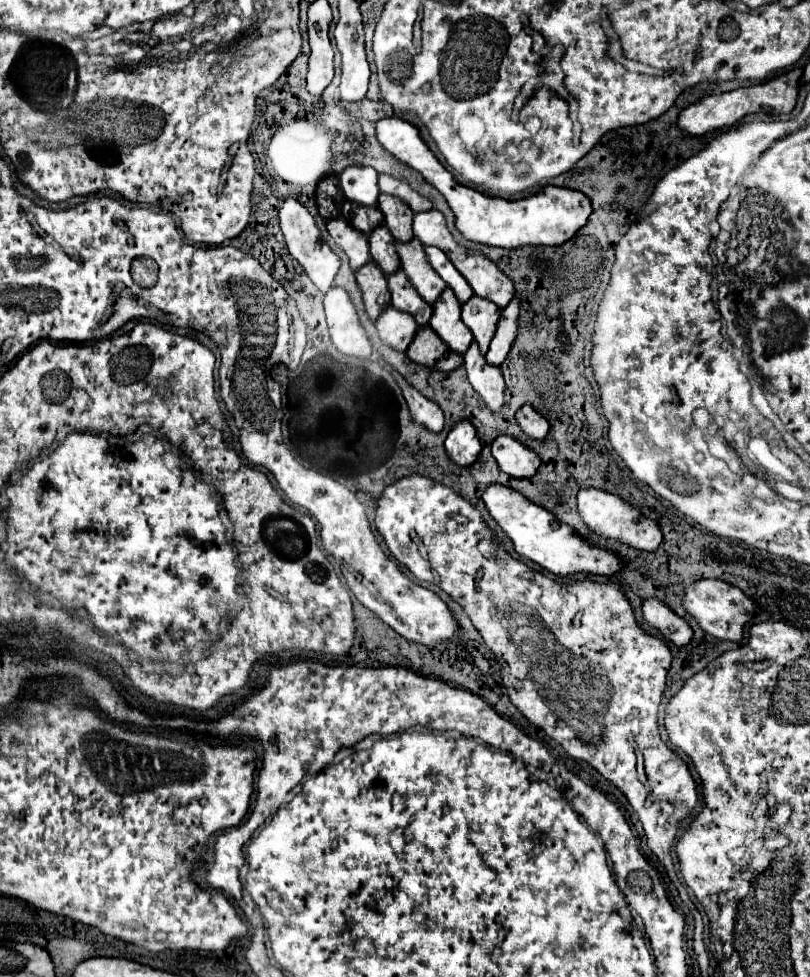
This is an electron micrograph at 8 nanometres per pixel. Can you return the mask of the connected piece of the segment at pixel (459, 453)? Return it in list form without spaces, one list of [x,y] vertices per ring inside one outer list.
[[[459,420],[449,432],[449,436],[445,440],[445,448],[447,448],[449,458],[455,464],[459,464],[459,466],[473,464],[481,452],[481,442],[477,438],[475,426],[467,420]]]

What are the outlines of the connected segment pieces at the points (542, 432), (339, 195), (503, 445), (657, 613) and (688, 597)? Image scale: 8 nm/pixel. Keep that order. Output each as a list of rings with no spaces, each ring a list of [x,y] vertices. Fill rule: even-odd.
[[[525,404],[517,410],[517,422],[519,422],[521,430],[535,440],[543,440],[551,428],[549,420],[545,416],[541,416],[531,404]]]
[[[335,174],[325,176],[317,186],[317,206],[319,206],[321,218],[325,220],[337,218],[343,202],[345,202],[345,196],[343,196],[343,190],[339,190],[339,178]]]
[[[507,434],[495,438],[495,442],[491,444],[491,452],[499,468],[511,478],[531,478],[541,466],[541,458],[537,452]]]
[[[657,596],[647,598],[643,602],[643,616],[645,620],[655,626],[657,630],[661,630],[661,634],[671,640],[677,646],[685,646],[691,642],[693,638],[693,630],[689,626],[689,622],[685,618],[681,618],[679,614],[675,614],[663,600],[659,600]]]
[[[699,580],[691,584],[683,596],[683,604],[707,634],[719,640],[733,640],[733,642],[741,642],[743,626],[755,616],[757,610],[755,600],[747,598],[737,586],[723,580]]]

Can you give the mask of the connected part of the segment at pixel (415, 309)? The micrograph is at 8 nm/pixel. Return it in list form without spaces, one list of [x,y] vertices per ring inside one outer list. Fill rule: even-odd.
[[[399,268],[395,274],[389,274],[387,280],[389,280],[391,304],[397,310],[405,310],[405,312],[413,314],[413,318],[419,326],[429,324],[433,308],[419,296],[415,286],[407,280],[407,274],[403,272],[403,268]]]

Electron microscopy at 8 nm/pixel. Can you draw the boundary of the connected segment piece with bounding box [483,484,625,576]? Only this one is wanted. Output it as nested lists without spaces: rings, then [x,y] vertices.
[[[489,484],[483,494],[483,502],[485,502],[487,510],[491,512],[491,516],[497,520],[497,524],[513,540],[515,550],[521,556],[527,556],[529,560],[537,562],[541,568],[545,568],[553,574],[567,576],[573,572],[587,572],[587,574],[611,576],[611,574],[623,570],[623,566],[625,566],[625,562],[615,552],[591,546],[583,536],[575,534],[575,530],[571,526],[559,524],[557,518],[549,510],[531,502],[529,498],[525,498],[523,494],[515,492],[509,486]]]

